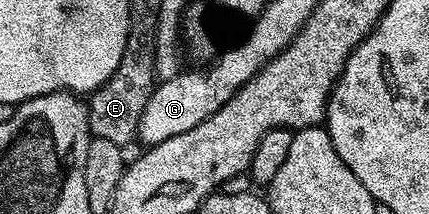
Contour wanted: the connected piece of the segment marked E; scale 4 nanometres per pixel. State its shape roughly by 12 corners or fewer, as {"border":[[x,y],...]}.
{"border":[[150,34],[127,40],[121,65],[90,92],[94,138],[126,148],[157,86]]}

